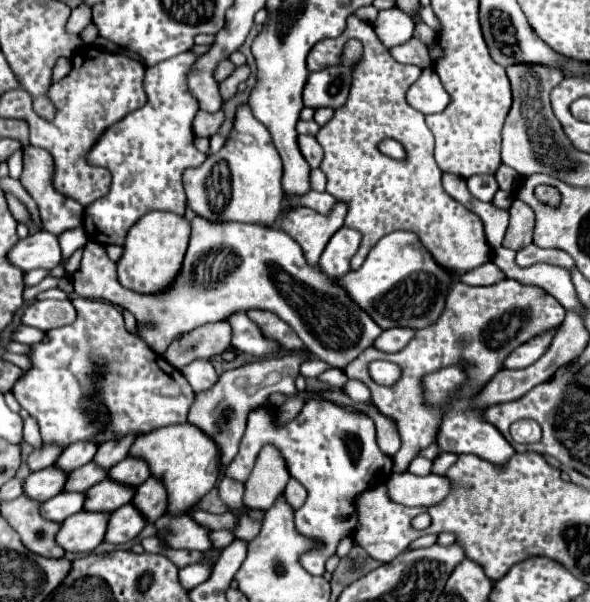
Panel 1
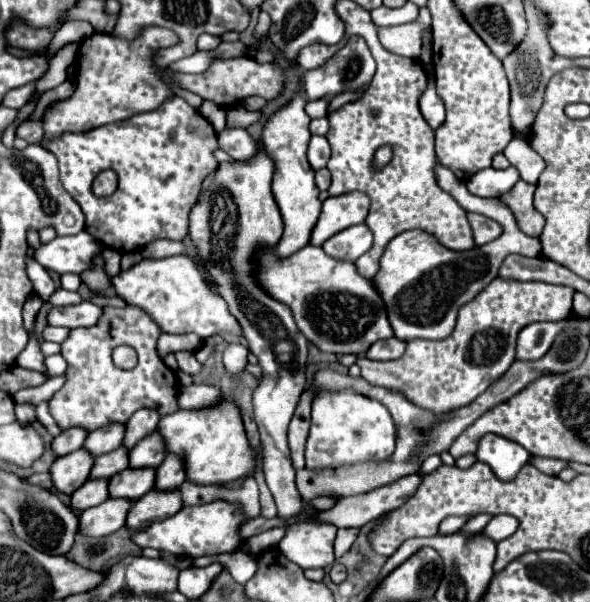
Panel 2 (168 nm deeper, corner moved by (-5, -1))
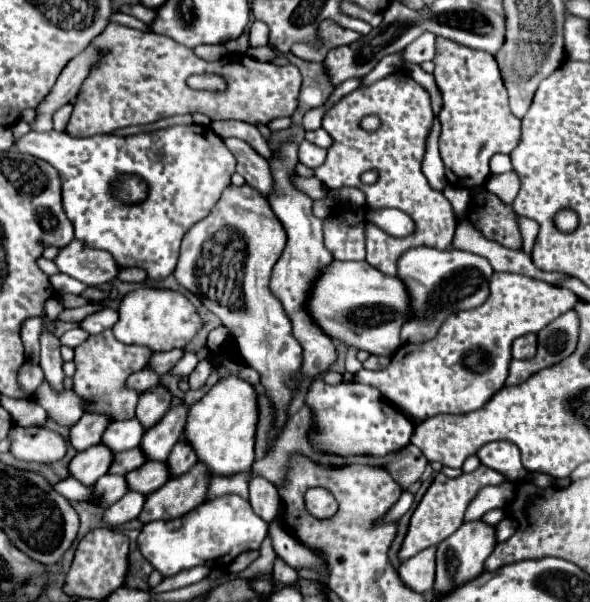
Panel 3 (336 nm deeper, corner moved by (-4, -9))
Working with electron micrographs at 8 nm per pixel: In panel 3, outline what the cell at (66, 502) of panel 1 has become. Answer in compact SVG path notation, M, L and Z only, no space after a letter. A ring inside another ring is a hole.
M106 474L106 476L98 478L94 488L98 488L98 492L102 492L102 500L106 500L106 504L114 504L128 492L128 482L124 476Z

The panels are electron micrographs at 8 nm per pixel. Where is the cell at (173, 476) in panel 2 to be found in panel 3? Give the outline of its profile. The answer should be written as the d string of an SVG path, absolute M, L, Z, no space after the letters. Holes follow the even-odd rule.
M178 440L178 444L172 448L170 458L168 458L168 466L170 466L170 474L172 476L180 476L184 472L188 472L194 464L198 462L194 450L190 444L186 444L186 440Z

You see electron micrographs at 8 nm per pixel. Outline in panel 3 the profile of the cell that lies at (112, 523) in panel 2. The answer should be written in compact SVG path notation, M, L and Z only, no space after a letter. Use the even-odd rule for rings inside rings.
M128 492L126 496L122 496L122 500L114 502L110 508L106 508L104 520L110 526L118 526L124 522L130 522L132 518L138 518L142 512L142 506L146 502L146 496L140 492Z

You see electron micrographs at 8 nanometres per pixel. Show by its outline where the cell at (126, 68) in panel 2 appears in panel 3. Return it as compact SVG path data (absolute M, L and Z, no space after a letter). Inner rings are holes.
M116 22L108 24L102 36L92 44L102 44L102 48L106 48L106 60L102 60L102 64L94 68L94 76L82 84L66 126L70 136L108 134L118 128L150 124L160 118L194 112L206 114L210 120L268 124L274 118L292 116L298 106L302 76L294 64L266 64L246 54L226 54L216 62L206 62L168 36L140 32ZM192 74L218 74L226 80L226 90L194 90L186 84Z

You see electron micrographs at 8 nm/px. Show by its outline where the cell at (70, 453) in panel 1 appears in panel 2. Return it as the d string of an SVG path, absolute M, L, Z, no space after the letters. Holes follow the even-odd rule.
M107 426L107 428L99 428L99 432L89 432L83 450L87 450L93 458L97 458L101 454L119 448L123 434L125 434L125 426Z

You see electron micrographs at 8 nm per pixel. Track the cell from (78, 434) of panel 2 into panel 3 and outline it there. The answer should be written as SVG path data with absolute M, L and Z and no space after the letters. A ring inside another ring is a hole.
M96 412L84 414L80 418L80 422L74 424L72 430L70 430L72 446L80 452L80 450L86 450L86 448L98 444L102 440L102 434L104 434L104 430L108 428L110 422L112 420L106 414L96 414Z

